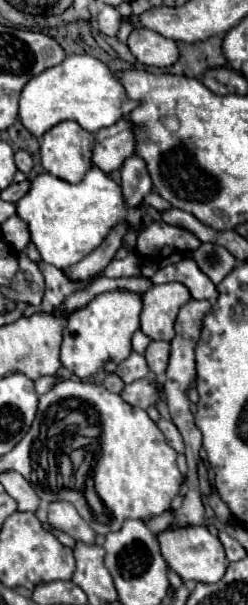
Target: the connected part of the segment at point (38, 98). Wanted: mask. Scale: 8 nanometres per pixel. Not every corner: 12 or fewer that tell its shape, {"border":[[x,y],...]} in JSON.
{"border":[[69,55],[23,87],[37,139],[67,119],[89,133],[137,103],[107,65]]}

